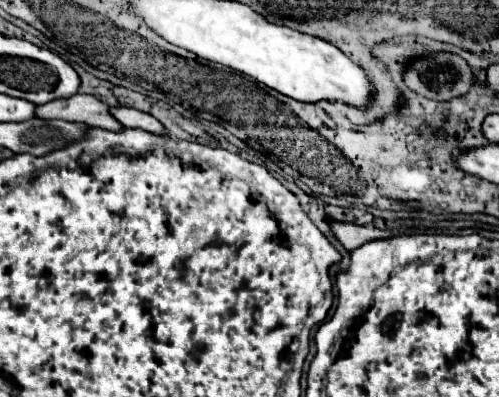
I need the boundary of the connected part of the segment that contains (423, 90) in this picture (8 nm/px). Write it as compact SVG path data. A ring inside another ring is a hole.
M435 54L415 60L405 70L405 84L425 98L451 100L467 94L473 74L457 54Z

